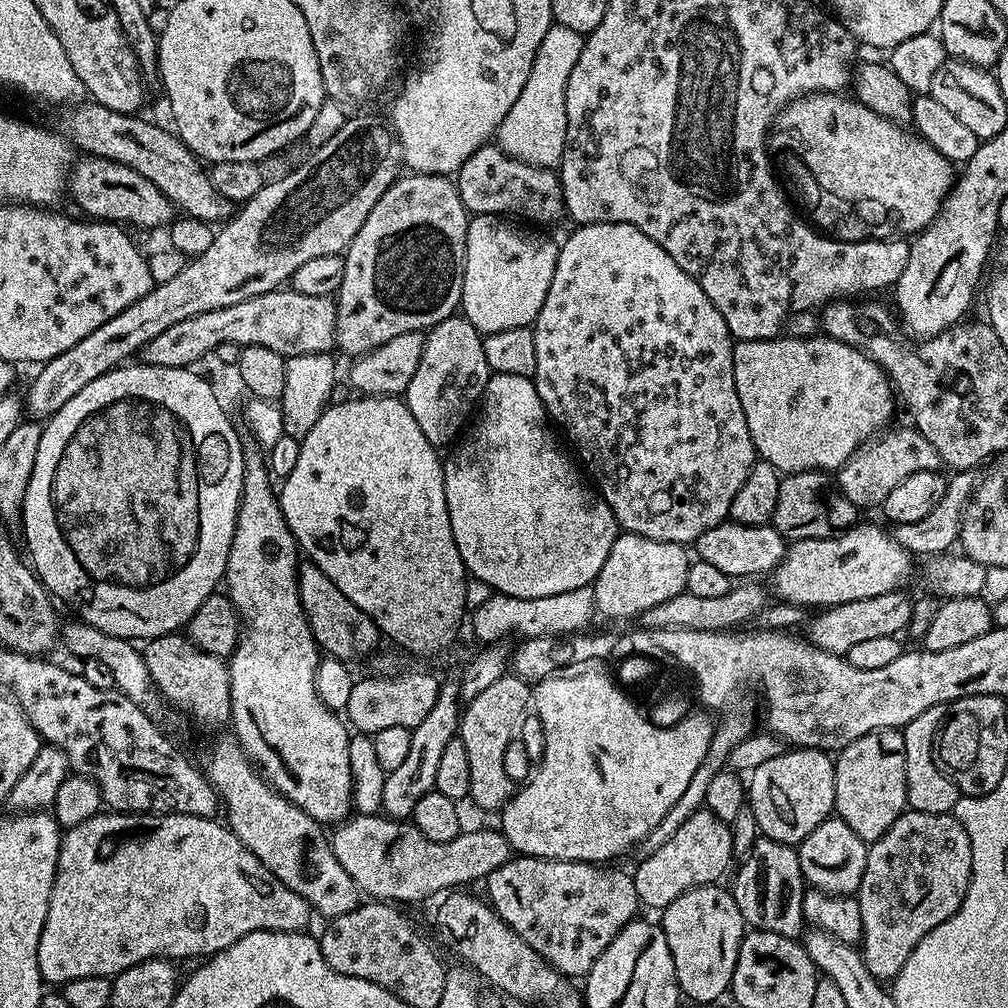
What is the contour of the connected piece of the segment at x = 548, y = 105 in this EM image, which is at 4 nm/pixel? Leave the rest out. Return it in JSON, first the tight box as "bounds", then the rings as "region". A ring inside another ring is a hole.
{"bounds":[494,23,584,169],"region":[[[553,23],[538,46],[534,66],[530,66],[530,78],[518,94],[518,102],[510,106],[510,114],[502,118],[494,140],[508,156],[518,158],[539,168],[555,169],[560,163],[566,146],[566,82],[570,82],[570,70],[582,54],[584,36],[570,30],[570,26]]]}

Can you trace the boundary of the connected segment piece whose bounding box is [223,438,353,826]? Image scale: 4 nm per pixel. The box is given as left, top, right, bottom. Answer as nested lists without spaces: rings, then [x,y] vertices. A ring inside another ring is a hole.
[[[252,438],[245,439],[244,445],[244,490],[240,493],[240,509],[236,515],[236,529],[234,530],[234,542],[230,546],[230,554],[226,562],[223,583],[226,585],[226,594],[232,599],[232,605],[236,608],[236,615],[241,622],[240,640],[236,643],[236,649],[232,652],[230,659],[227,661],[228,673],[230,674],[230,706],[232,707],[232,718],[230,728],[233,728],[234,739],[239,744],[240,749],[247,754],[249,760],[256,765],[261,776],[272,785],[272,789],[278,794],[285,796],[294,806],[298,806],[310,818],[317,820],[321,826],[335,825],[337,822],[343,822],[349,819],[353,811],[352,806],[352,775],[350,774],[350,750],[348,749],[349,729],[345,721],[331,708],[327,708],[318,698],[318,690],[314,686],[316,671],[322,659],[322,653],[316,643],[314,634],[308,625],[306,614],[302,610],[302,602],[298,594],[298,545],[293,538],[292,532],[286,526],[286,518],[280,509],[280,498],[277,489],[272,488],[274,477],[268,467],[268,461],[265,453],[262,451],[260,444]]]

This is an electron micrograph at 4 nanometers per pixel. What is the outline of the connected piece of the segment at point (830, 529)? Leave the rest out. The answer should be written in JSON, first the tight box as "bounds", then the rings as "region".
{"bounds":[771,471,858,541],"region":[[[827,471],[793,472],[785,475],[778,490],[778,506],[774,506],[771,525],[784,535],[785,541],[810,538],[834,538],[849,532],[857,523],[858,509],[836,487]]]}

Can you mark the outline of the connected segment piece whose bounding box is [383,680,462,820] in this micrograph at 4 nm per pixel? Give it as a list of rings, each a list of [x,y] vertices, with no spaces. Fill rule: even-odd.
[[[441,681],[438,699],[434,702],[433,709],[426,715],[425,721],[420,722],[412,731],[408,757],[398,766],[397,770],[387,773],[384,779],[383,811],[389,817],[403,820],[411,817],[414,806],[418,804],[422,795],[435,789],[434,779],[438,774],[443,748],[457,737],[461,715],[459,681]]]

